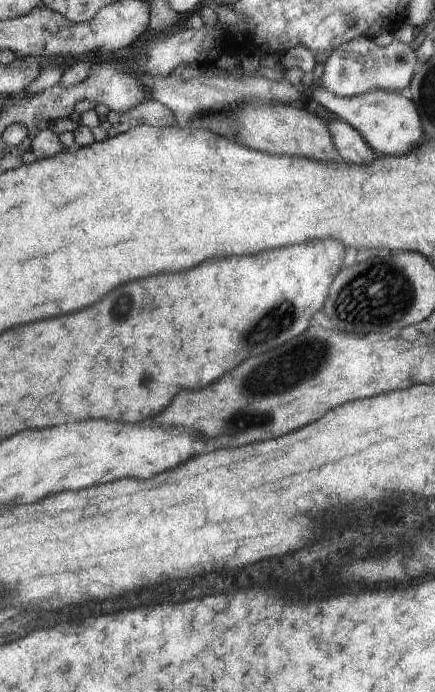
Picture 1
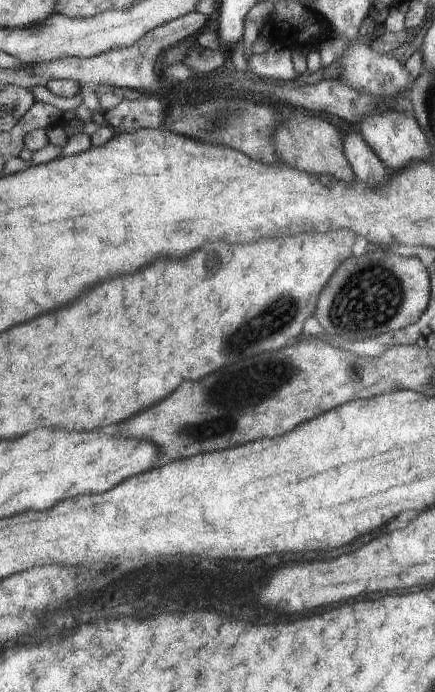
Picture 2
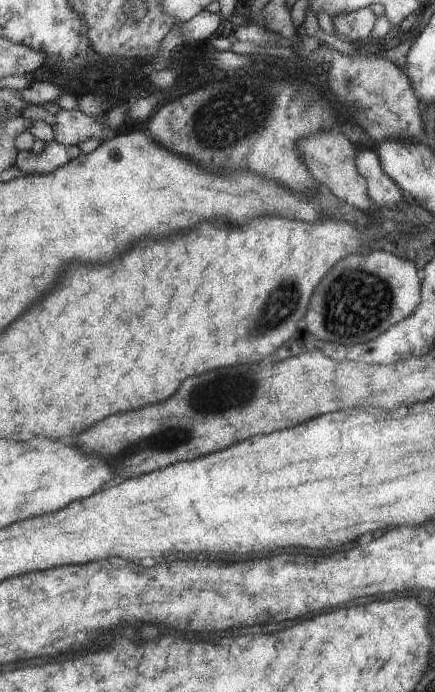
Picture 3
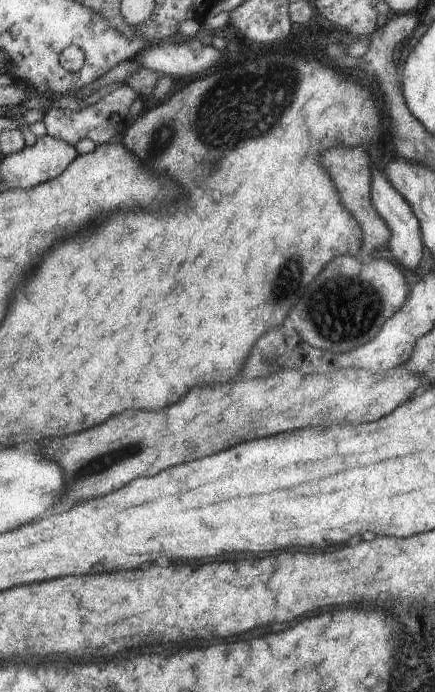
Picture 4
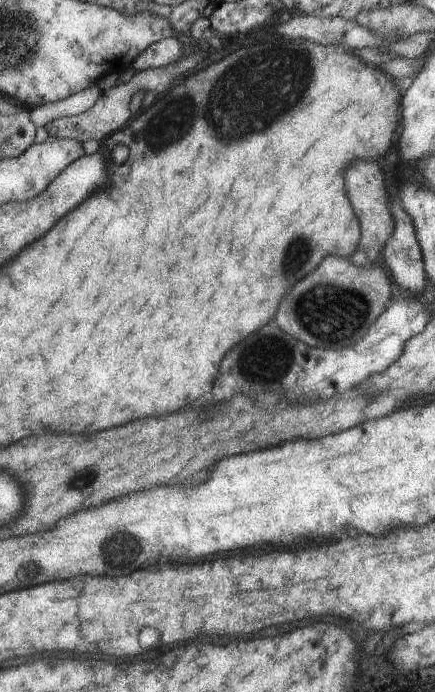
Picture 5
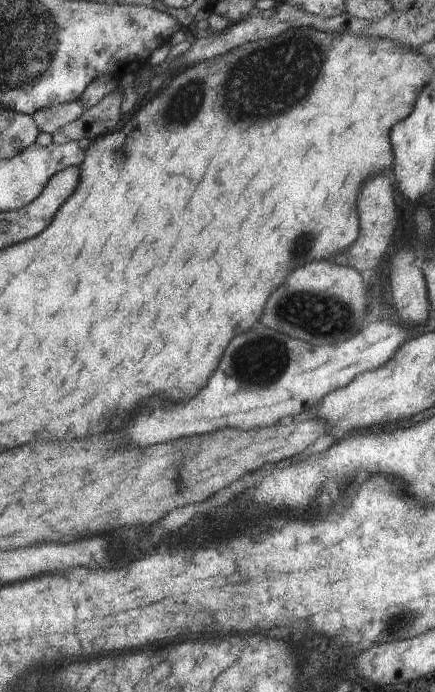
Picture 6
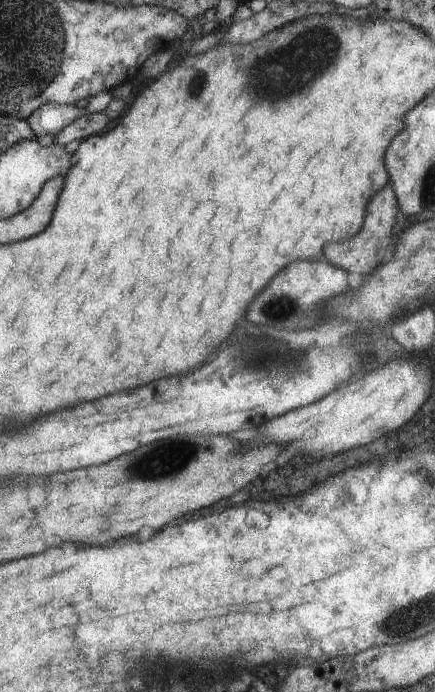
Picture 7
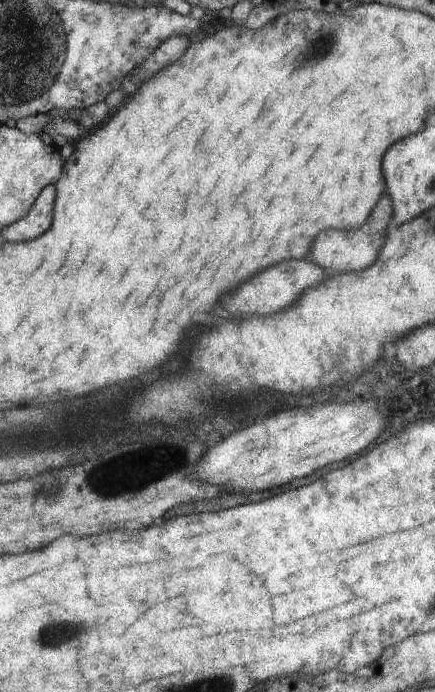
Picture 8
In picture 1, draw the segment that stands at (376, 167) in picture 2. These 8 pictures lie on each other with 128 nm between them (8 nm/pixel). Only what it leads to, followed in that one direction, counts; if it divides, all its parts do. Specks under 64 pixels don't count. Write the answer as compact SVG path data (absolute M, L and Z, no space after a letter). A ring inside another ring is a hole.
M333 118L327 124L327 130L330 131L331 142L335 144L335 150L339 150L339 156L345 162L361 164L361 162L373 160L375 152L367 144L363 144L362 135L354 127L351 127L349 123Z

